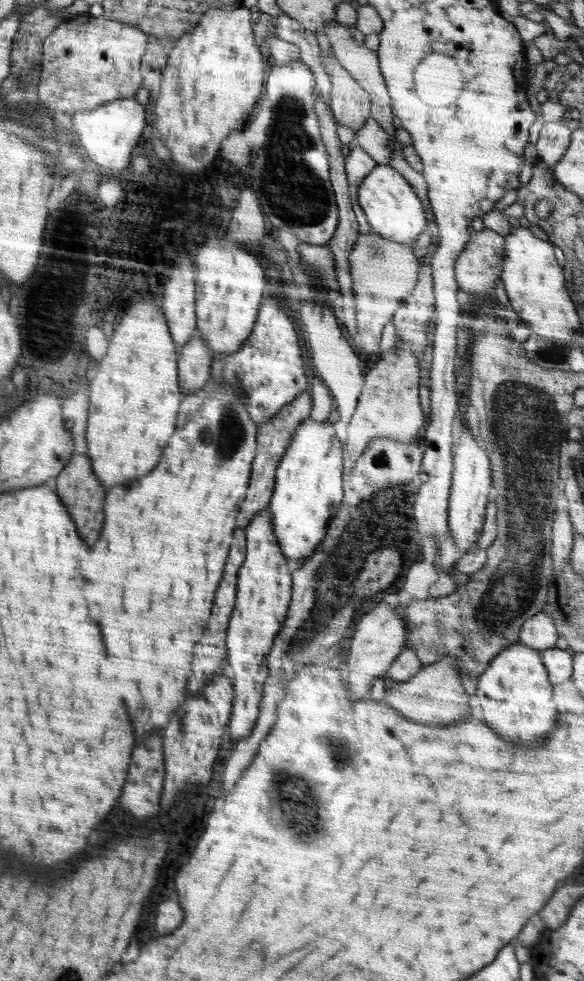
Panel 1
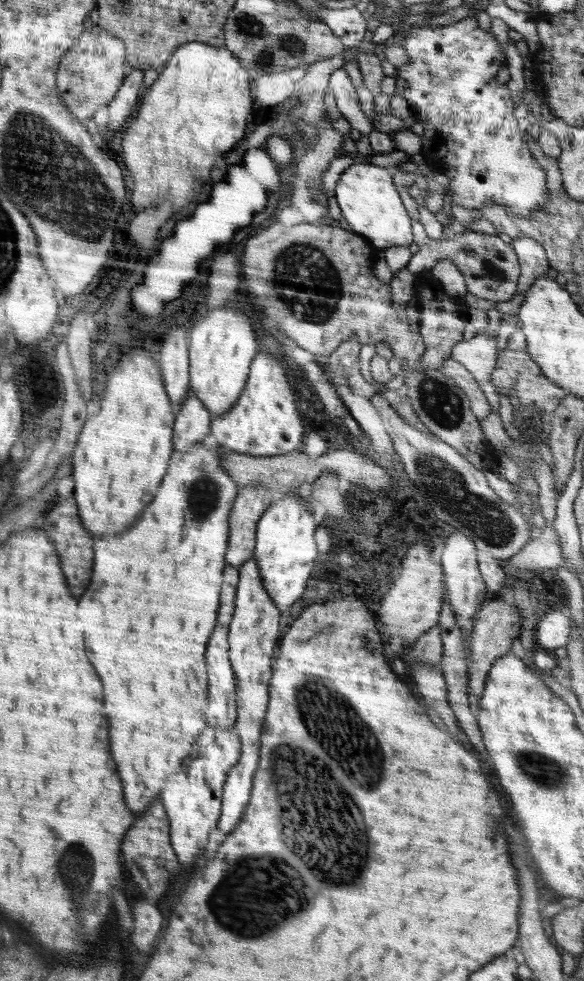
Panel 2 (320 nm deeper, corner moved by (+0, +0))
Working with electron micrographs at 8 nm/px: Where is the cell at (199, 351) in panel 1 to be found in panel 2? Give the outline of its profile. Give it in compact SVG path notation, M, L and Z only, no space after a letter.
M194 392L181 404L174 425L174 442L177 452L186 452L192 445L204 440L212 429L212 418L208 407Z

